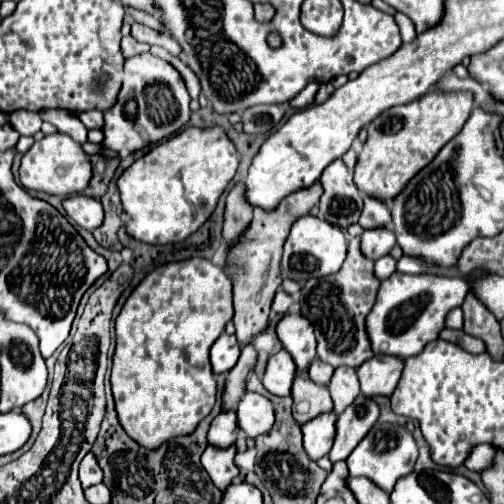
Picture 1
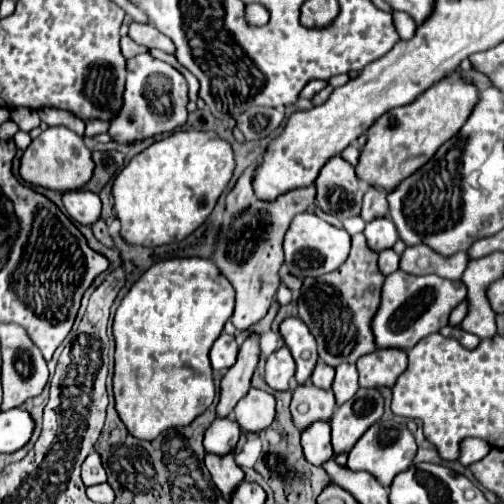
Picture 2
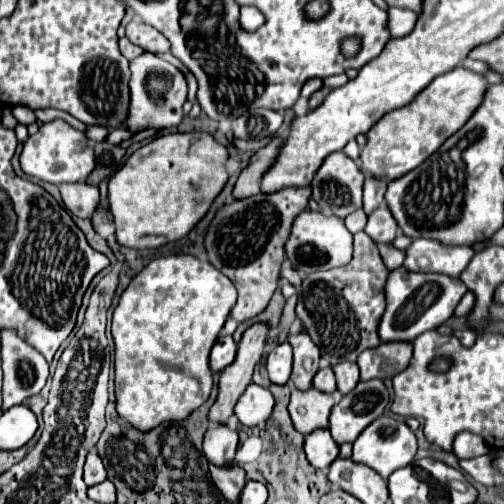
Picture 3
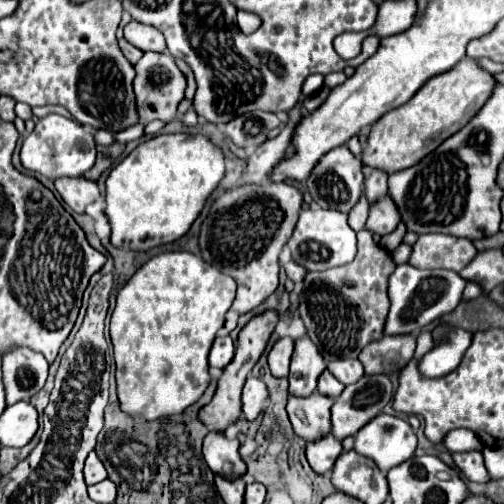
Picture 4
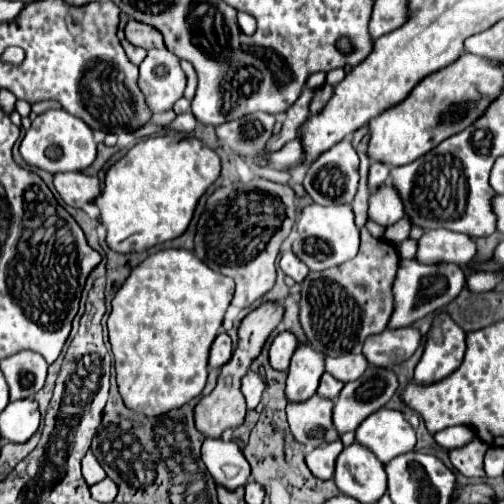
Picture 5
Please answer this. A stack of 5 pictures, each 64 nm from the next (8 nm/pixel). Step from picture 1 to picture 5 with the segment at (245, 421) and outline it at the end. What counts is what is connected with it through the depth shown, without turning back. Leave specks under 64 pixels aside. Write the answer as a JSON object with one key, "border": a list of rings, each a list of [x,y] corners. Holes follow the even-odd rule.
{"border":[[[248,370],[248,374],[244,376],[244,382],[242,382],[242,394],[246,398],[246,408],[248,410],[254,410],[260,404],[260,398],[262,398],[264,388],[266,386],[264,386],[262,378],[256,372]]]}

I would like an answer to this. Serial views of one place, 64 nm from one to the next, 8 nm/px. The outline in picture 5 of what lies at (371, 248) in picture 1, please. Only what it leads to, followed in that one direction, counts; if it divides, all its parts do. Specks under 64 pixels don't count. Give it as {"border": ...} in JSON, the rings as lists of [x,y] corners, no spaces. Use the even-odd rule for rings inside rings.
{"border":[[[386,184],[384,188],[370,194],[370,210],[368,216],[372,222],[380,224],[382,228],[392,226],[404,216],[404,208],[400,204],[400,198],[396,196],[396,190]]]}

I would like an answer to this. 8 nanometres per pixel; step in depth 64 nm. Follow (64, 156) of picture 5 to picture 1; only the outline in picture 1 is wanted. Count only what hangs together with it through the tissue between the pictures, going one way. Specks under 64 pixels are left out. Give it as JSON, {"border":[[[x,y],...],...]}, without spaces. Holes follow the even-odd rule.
{"border":[[[62,132],[44,136],[40,142],[36,142],[24,154],[20,164],[20,184],[26,190],[44,192],[60,198],[82,194],[90,182],[90,176],[92,176],[92,166],[90,162],[86,162],[86,154],[82,152],[80,144]]]}

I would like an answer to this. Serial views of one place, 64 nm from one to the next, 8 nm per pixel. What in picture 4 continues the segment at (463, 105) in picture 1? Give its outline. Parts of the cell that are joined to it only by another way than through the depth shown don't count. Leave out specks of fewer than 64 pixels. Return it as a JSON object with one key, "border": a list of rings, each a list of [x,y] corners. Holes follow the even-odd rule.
{"border":[[[472,58],[460,60],[456,68],[428,80],[428,84],[424,84],[424,88],[420,88],[420,92],[412,96],[408,104],[386,112],[376,124],[372,124],[368,144],[362,152],[362,164],[378,168],[386,174],[394,174],[418,164],[424,156],[434,152],[446,138],[456,134],[476,116],[476,112],[492,94],[494,84],[494,78],[478,68]]]}

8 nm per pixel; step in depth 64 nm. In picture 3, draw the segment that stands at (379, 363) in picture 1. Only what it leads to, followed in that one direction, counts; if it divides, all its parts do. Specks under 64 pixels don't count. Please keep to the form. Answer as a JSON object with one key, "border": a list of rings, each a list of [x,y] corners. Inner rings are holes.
{"border":[[[392,342],[380,344],[378,348],[370,348],[358,356],[360,366],[360,380],[386,380],[394,378],[402,372],[412,356],[412,344],[408,342]]]}

